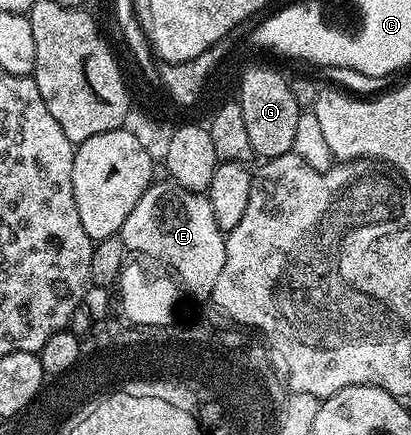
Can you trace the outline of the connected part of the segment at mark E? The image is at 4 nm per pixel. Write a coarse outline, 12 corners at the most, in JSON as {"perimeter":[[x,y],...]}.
{"perimeter":[[150,185],[119,236],[212,294],[226,234],[205,193]]}

